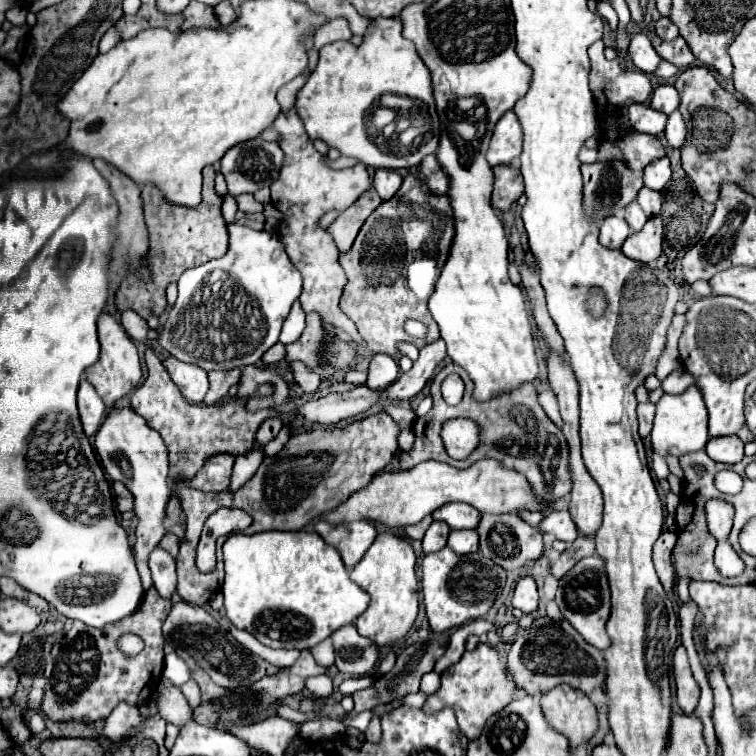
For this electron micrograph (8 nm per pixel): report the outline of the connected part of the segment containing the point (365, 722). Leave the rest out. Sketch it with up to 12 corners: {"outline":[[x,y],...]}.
{"outline":[[371,710],[357,714],[345,726],[365,732],[373,716]]}

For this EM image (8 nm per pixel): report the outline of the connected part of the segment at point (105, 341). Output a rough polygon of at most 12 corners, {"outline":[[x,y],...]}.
{"outline":[[111,316],[97,320],[101,356],[85,370],[103,402],[141,380],[133,340]]}

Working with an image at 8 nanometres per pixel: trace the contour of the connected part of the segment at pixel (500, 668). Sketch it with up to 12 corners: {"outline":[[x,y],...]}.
{"outline":[[479,644],[441,674],[423,710],[451,706],[479,738],[517,686],[499,650]]}

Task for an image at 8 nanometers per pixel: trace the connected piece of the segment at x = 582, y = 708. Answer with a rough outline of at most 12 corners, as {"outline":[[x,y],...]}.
{"outline":[[567,684],[541,696],[547,722],[571,748],[597,730],[591,700]]}

